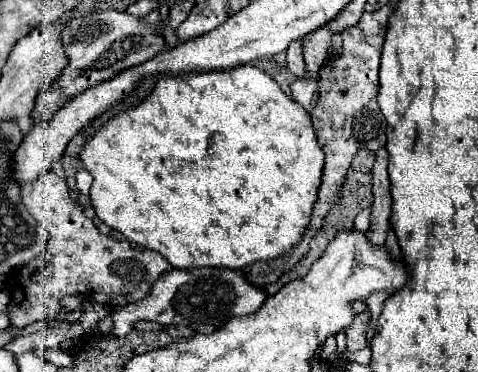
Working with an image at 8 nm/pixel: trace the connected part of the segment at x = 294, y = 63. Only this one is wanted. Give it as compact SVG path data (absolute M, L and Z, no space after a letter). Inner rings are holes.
M293 42L287 50L287 62L289 62L289 68L293 70L293 74L297 78L301 78L305 74L305 64L303 64L303 56L301 56L301 44L299 42Z

